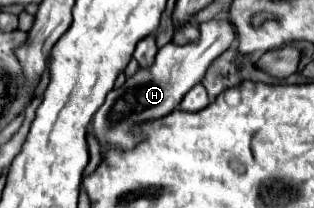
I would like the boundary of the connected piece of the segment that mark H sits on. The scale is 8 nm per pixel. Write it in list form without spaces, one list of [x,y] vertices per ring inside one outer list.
[[[212,18],[204,24],[200,24],[200,36],[196,42],[190,42],[184,46],[168,42],[166,46],[162,46],[158,50],[152,66],[138,68],[138,72],[132,74],[124,82],[124,86],[110,90],[104,106],[94,114],[94,120],[92,120],[92,130],[94,130],[96,138],[100,140],[102,152],[112,144],[122,150],[132,148],[136,144],[136,138],[132,134],[128,134],[130,128],[142,120],[162,118],[162,116],[170,114],[172,110],[176,110],[178,104],[182,102],[184,94],[202,82],[210,64],[232,46],[234,38],[236,38],[236,34],[234,34],[230,20]]]

